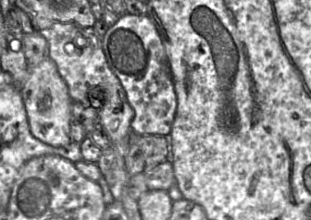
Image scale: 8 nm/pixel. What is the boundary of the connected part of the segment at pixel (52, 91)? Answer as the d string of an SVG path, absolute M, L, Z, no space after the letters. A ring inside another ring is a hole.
M46 57L37 66L29 68L29 77L20 91L32 135L53 147L68 146L72 142L70 123L72 121L71 102L73 100L55 62Z

